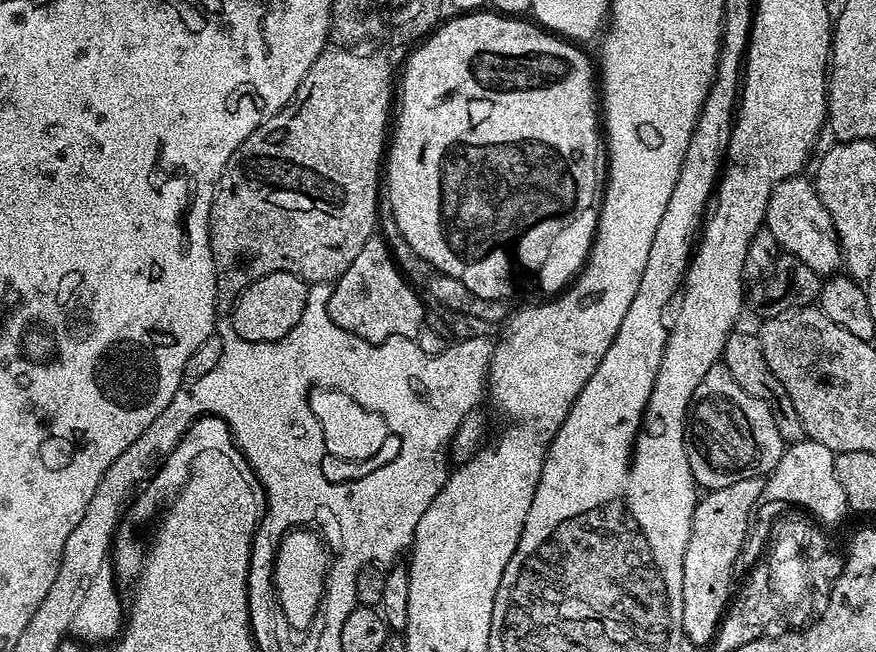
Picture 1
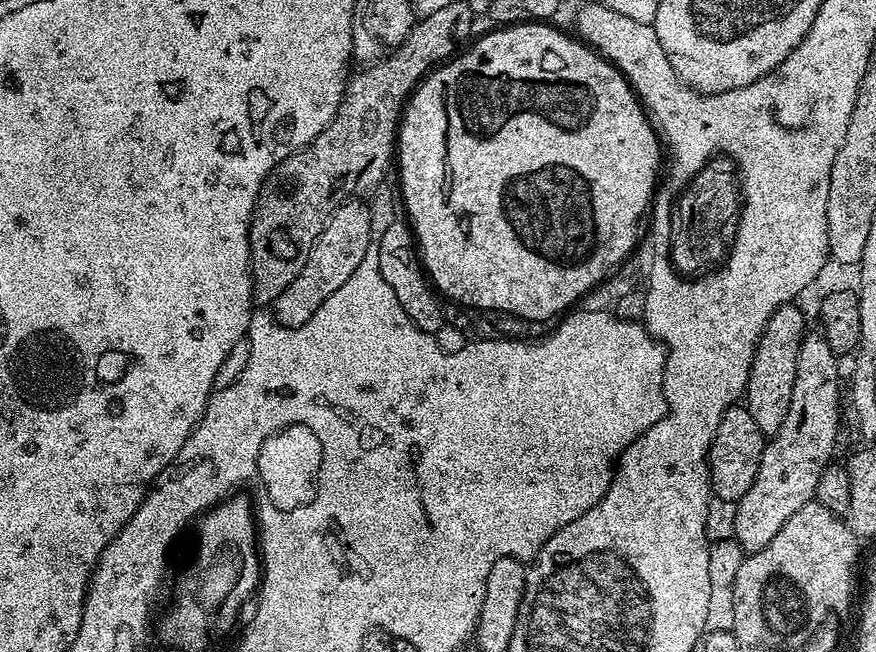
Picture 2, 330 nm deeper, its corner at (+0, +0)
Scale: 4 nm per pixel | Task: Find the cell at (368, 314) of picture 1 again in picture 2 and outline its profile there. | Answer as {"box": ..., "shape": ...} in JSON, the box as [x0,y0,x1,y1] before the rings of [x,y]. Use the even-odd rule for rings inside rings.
{"box":[378,218,445,334],"shape":[[[396,218],[390,226],[386,226],[386,234],[382,234],[382,242],[378,250],[378,266],[382,270],[382,278],[386,278],[390,290],[394,290],[394,298],[398,298],[398,306],[406,310],[410,322],[424,332],[435,334],[445,324],[442,300],[434,291],[417,252],[416,237],[403,219]]]}

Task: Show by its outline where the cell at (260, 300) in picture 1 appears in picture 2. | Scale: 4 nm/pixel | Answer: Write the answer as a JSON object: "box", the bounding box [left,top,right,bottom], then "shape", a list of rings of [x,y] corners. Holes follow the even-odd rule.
{"box":[274,198,372,329],"shape":[[[349,198],[338,205],[332,211],[332,217],[324,223],[322,234],[310,250],[302,270],[274,301],[276,321],[287,328],[300,329],[310,318],[314,318],[314,310],[318,310],[318,306],[322,306],[322,302],[326,302],[334,290],[342,290],[350,274],[358,270],[358,265],[362,263],[362,258],[366,258],[366,250],[370,250],[372,243],[371,207],[360,198]]]}

